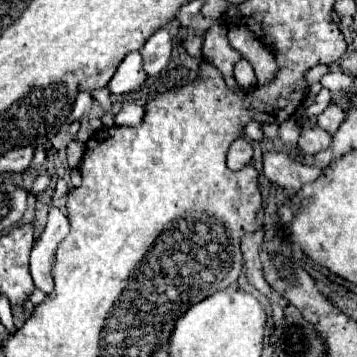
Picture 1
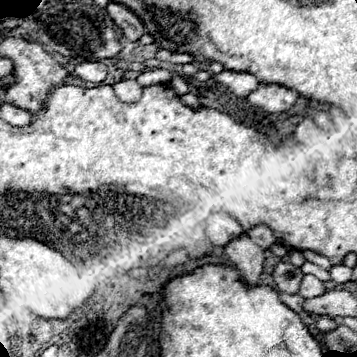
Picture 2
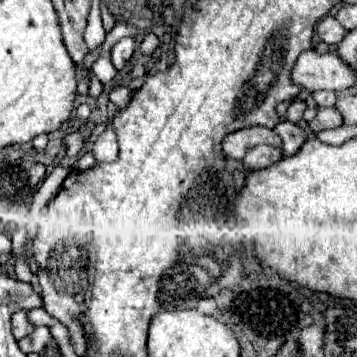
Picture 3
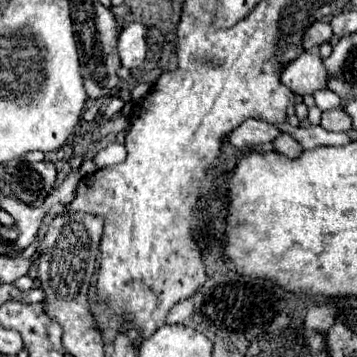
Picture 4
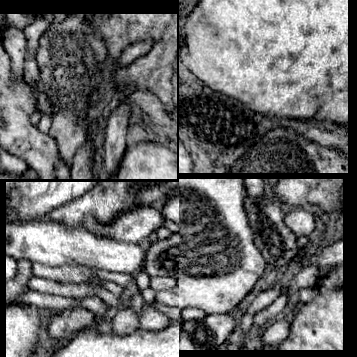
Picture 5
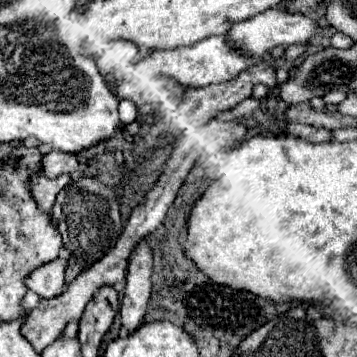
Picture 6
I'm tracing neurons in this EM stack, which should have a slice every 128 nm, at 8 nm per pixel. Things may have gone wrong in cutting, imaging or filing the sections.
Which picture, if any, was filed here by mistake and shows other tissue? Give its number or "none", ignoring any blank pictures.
none

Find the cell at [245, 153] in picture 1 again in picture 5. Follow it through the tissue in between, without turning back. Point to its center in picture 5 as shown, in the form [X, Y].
[126, 322]

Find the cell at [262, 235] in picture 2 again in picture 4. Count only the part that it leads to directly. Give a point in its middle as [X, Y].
[315, 136]

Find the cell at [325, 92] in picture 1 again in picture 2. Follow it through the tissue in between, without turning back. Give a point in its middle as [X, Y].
[307, 268]

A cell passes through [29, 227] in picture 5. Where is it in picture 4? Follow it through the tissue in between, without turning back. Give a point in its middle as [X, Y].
[305, 75]

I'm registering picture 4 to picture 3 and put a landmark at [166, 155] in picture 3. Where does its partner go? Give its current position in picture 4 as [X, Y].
[175, 147]

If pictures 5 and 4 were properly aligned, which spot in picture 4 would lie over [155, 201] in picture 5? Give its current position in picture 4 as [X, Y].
[322, 18]

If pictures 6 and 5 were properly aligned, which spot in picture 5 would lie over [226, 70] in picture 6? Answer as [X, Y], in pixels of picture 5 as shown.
[60, 259]

